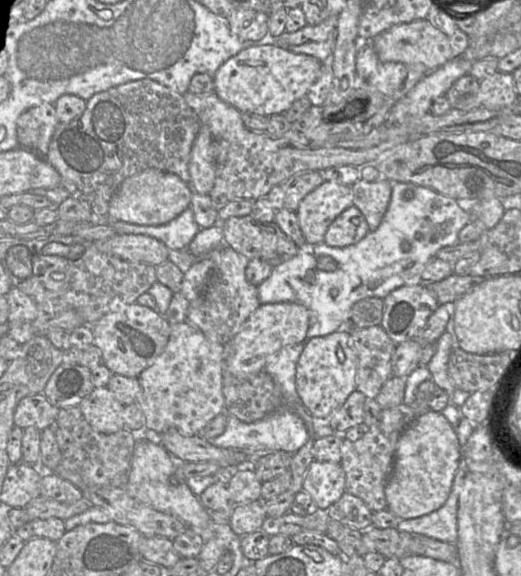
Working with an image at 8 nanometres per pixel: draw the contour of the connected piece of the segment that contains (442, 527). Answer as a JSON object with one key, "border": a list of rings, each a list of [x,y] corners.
{"border":[[[461,457],[452,489],[446,502],[437,510],[426,515],[411,519],[401,519],[396,529],[402,532],[420,534],[442,542],[455,544],[458,536],[458,500],[465,474],[465,460]]]}

